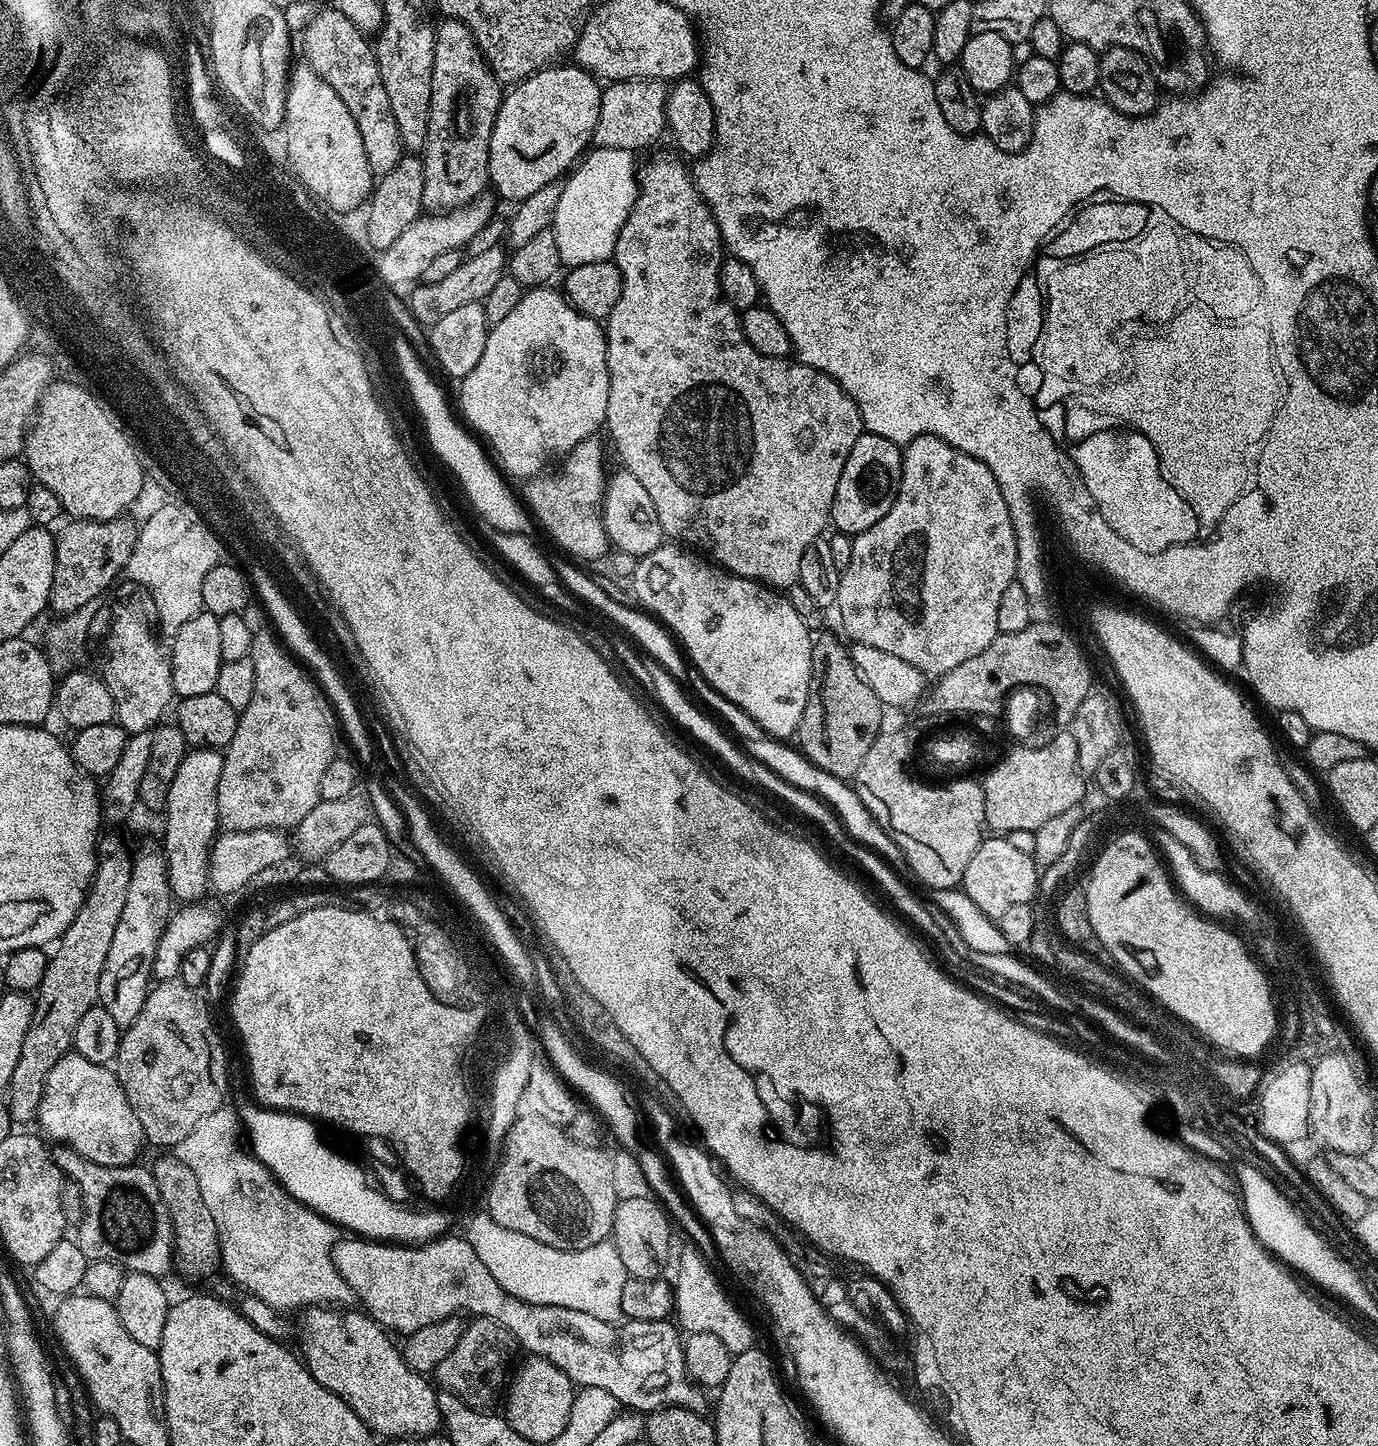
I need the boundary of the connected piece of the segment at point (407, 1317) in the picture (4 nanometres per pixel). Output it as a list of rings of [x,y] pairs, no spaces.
[[[452,1235],[437,1236],[426,1244],[415,1246],[377,1242],[371,1238],[340,1238],[332,1248],[332,1261],[338,1274],[342,1274],[342,1278],[350,1286],[353,1297],[364,1303],[361,1304],[363,1311],[378,1321],[380,1327],[389,1333],[409,1334],[421,1330],[422,1326],[439,1324],[441,1320],[447,1320],[450,1316],[469,1312],[469,1317],[498,1322],[510,1333],[519,1347],[521,1344],[528,1354],[540,1356],[558,1366],[558,1370],[570,1377],[573,1385],[610,1390],[617,1405],[625,1409],[641,1414],[673,1406],[688,1408],[691,1412],[705,1411],[705,1389],[695,1383],[688,1373],[684,1361],[682,1332],[671,1319],[628,1320],[621,1324],[607,1324],[602,1322],[602,1318],[594,1318],[594,1314],[582,1314],[582,1310],[522,1302],[522,1298],[514,1298],[514,1294],[498,1286],[494,1274],[486,1270],[482,1258],[474,1254],[474,1246],[470,1246],[470,1242],[463,1235]]]

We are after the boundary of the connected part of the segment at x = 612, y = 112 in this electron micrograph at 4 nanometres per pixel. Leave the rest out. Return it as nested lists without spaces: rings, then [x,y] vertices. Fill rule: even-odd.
[[[630,79],[611,81],[602,91],[598,123],[591,143],[606,149],[630,149],[639,152],[665,131],[665,98],[667,83],[663,80]]]

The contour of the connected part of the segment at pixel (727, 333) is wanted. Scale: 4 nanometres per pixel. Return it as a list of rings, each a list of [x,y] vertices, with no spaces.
[[[656,156],[645,164],[643,161],[638,168],[636,201],[622,230],[616,235],[614,262],[622,274],[622,294],[603,325],[606,366],[610,374],[610,398],[606,402],[604,423],[609,436],[607,439],[610,444],[612,439],[612,444],[624,463],[621,464],[623,471],[634,474],[634,478],[642,482],[646,494],[650,494],[650,502],[654,502],[654,510],[658,510],[658,522],[662,522],[665,537],[693,549],[701,548],[696,550],[734,576],[757,580],[773,590],[786,590],[799,581],[802,554],[806,554],[806,546],[821,539],[823,532],[820,531],[829,527],[834,494],[838,490],[838,478],[842,478],[842,466],[846,466],[846,458],[850,450],[854,450],[854,442],[858,442],[864,431],[864,423],[854,398],[850,398],[850,394],[846,394],[846,390],[842,390],[836,380],[830,379],[816,368],[791,359],[779,360],[766,354],[758,354],[758,350],[754,350],[754,346],[744,340],[740,312],[724,297],[724,292],[720,289],[720,264],[725,255],[726,249],[720,239],[718,222],[702,194],[696,189],[691,171],[687,167],[683,168],[672,156]]]

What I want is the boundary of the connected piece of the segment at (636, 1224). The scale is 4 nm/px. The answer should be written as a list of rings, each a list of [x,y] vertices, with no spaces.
[[[646,1196],[623,1197],[617,1201],[610,1240],[629,1277],[655,1280],[663,1273],[661,1270],[668,1260],[672,1222],[668,1212],[653,1197]]]

